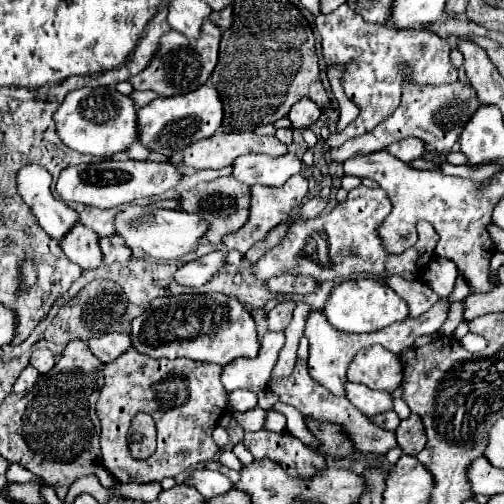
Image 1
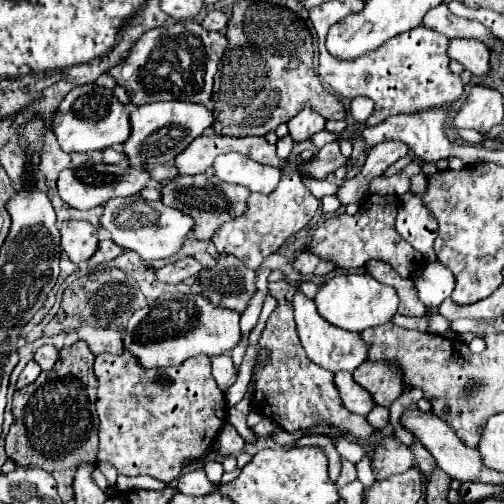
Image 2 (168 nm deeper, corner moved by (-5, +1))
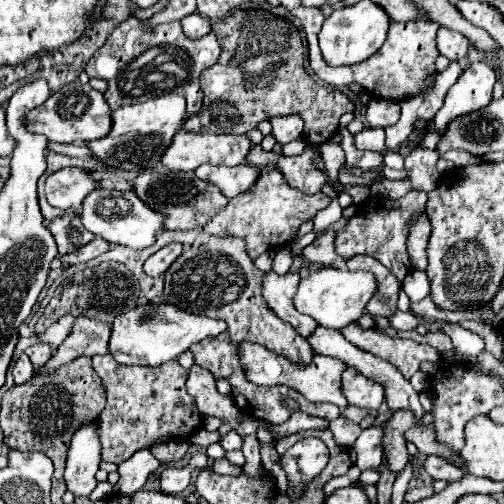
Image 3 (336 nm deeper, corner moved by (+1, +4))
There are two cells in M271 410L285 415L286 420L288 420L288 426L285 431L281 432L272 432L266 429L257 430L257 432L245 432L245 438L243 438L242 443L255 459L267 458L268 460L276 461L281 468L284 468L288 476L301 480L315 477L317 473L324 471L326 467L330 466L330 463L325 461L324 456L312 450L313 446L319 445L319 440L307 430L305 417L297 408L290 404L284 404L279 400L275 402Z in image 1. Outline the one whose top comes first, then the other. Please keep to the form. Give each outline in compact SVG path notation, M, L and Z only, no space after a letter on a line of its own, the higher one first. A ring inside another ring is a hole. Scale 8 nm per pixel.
M279 400L275 402L271 410L285 415L286 420L288 420L288 426L285 431L289 432L289 434L295 436L295 438L299 438L303 444L310 448L319 445L319 440L307 430L305 417L303 417L303 414L297 408L290 404L284 404Z
M262 429L245 432L244 437L242 443L255 459L276 461L290 477L308 480L330 466L324 456L287 431Z

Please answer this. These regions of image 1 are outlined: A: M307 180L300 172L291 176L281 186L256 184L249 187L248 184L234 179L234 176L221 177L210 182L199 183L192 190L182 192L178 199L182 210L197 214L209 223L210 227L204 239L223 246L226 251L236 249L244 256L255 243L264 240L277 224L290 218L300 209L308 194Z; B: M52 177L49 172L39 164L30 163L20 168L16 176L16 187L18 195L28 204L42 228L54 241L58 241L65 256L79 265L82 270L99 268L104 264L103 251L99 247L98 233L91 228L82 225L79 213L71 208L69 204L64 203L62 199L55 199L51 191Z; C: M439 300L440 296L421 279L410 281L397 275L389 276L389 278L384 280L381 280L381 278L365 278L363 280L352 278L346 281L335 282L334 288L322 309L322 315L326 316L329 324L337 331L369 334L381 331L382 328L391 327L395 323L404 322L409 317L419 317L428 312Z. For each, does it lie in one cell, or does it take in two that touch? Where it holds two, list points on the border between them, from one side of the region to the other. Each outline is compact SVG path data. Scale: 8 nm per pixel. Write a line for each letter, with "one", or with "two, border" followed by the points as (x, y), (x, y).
A: two, border (251, 187), (248, 217), (240, 228), (230, 232), (221, 241), (222, 245)
B: two, border (81, 224), (77, 223), (74, 225), (60, 241)
C: two, border (383, 281), (405, 301), (409, 316)

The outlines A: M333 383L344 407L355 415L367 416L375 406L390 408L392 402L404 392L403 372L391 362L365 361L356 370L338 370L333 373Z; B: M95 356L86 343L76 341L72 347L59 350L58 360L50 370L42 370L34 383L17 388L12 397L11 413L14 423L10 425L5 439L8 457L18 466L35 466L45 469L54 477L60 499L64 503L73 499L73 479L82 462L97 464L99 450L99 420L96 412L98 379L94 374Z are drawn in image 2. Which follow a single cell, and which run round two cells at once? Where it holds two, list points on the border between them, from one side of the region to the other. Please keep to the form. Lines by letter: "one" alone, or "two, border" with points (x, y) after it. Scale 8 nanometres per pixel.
A: two, border (352, 372), (352, 378), (369, 394), (375, 405)
B: one

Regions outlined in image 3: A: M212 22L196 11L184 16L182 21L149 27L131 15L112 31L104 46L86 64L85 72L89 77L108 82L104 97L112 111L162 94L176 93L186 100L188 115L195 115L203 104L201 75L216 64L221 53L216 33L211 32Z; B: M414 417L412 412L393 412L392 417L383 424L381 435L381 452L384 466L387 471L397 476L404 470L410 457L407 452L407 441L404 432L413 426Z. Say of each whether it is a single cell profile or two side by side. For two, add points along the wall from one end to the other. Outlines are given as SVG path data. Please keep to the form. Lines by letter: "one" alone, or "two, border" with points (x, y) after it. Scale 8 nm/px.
A: two, border (181, 21), (183, 31), (192, 38), (204, 35), (210, 30)
B: one

